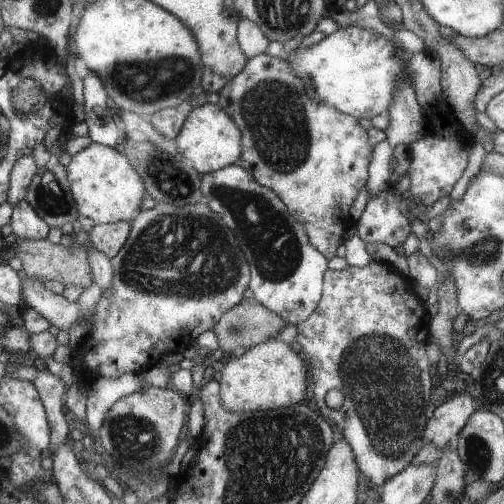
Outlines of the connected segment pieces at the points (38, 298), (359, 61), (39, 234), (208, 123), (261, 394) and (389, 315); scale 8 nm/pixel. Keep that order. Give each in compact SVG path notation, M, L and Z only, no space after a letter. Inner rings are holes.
M30 276L20 286L25 310L33 309L60 331L67 332L80 318L80 306L68 302L62 295L56 295L46 288L44 282L32 280Z
M358 26L341 27L318 44L310 44L308 48L302 48L300 45L292 50L287 58L281 59L290 64L292 72L304 81L306 87L313 82L316 93L324 104L356 119L371 120L374 116L385 114L388 106L392 104L392 94L398 88L398 78L404 76L404 62L396 54L396 44L375 31Z
M20 200L18 204L12 206L12 209L10 224L13 229L13 238L47 239L50 226L26 200Z
M207 103L200 108L193 108L186 117L178 136L174 139L178 155L190 161L200 175L235 165L242 152L239 126L217 104Z
M266 340L238 358L232 356L226 365L218 366L220 398L224 408L234 413L252 413L302 403L306 394L306 364L283 341Z
M371 260L366 266L357 268L354 266L346 266L342 270L327 270L326 278L323 280L323 297L319 301L319 307L311 316L300 320L295 327L297 328L296 342L302 346L301 353L308 358L308 366L310 366L310 380L312 380L312 394L314 394L314 402L316 402L320 412L324 412L324 416L332 418L332 422L336 424L339 436L346 440L351 446L352 452L355 454L356 462L359 464L359 472L366 474L368 484L380 492L380 488L386 484L386 480L392 479L400 472L410 466L412 458L418 454L418 450L424 447L422 436L426 427L426 408L428 408L428 400L430 400L430 362L426 356L426 338L428 338L428 330L422 328L424 322L428 324L428 314L426 314L426 306L422 306L422 302L410 292L410 286L406 284L406 280L402 278L402 274L397 270L394 264L388 262L380 262L380 260ZM337 389L344 396L344 402L338 409L327 406L325 398L330 390Z

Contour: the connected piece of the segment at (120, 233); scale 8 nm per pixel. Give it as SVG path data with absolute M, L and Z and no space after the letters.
M131 222L96 223L89 232L91 245L111 260L123 248L131 230Z

